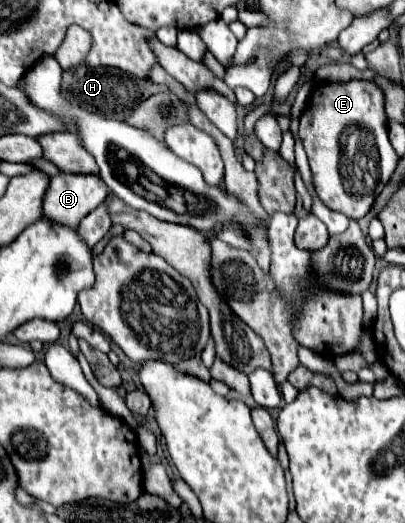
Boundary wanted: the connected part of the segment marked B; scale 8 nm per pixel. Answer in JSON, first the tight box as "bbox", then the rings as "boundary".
{"bbox":[42,173,108,229],"boundary":[[[60,173],[50,179],[42,211],[46,219],[76,229],[82,217],[104,201],[106,193],[108,189],[98,175]]]}

